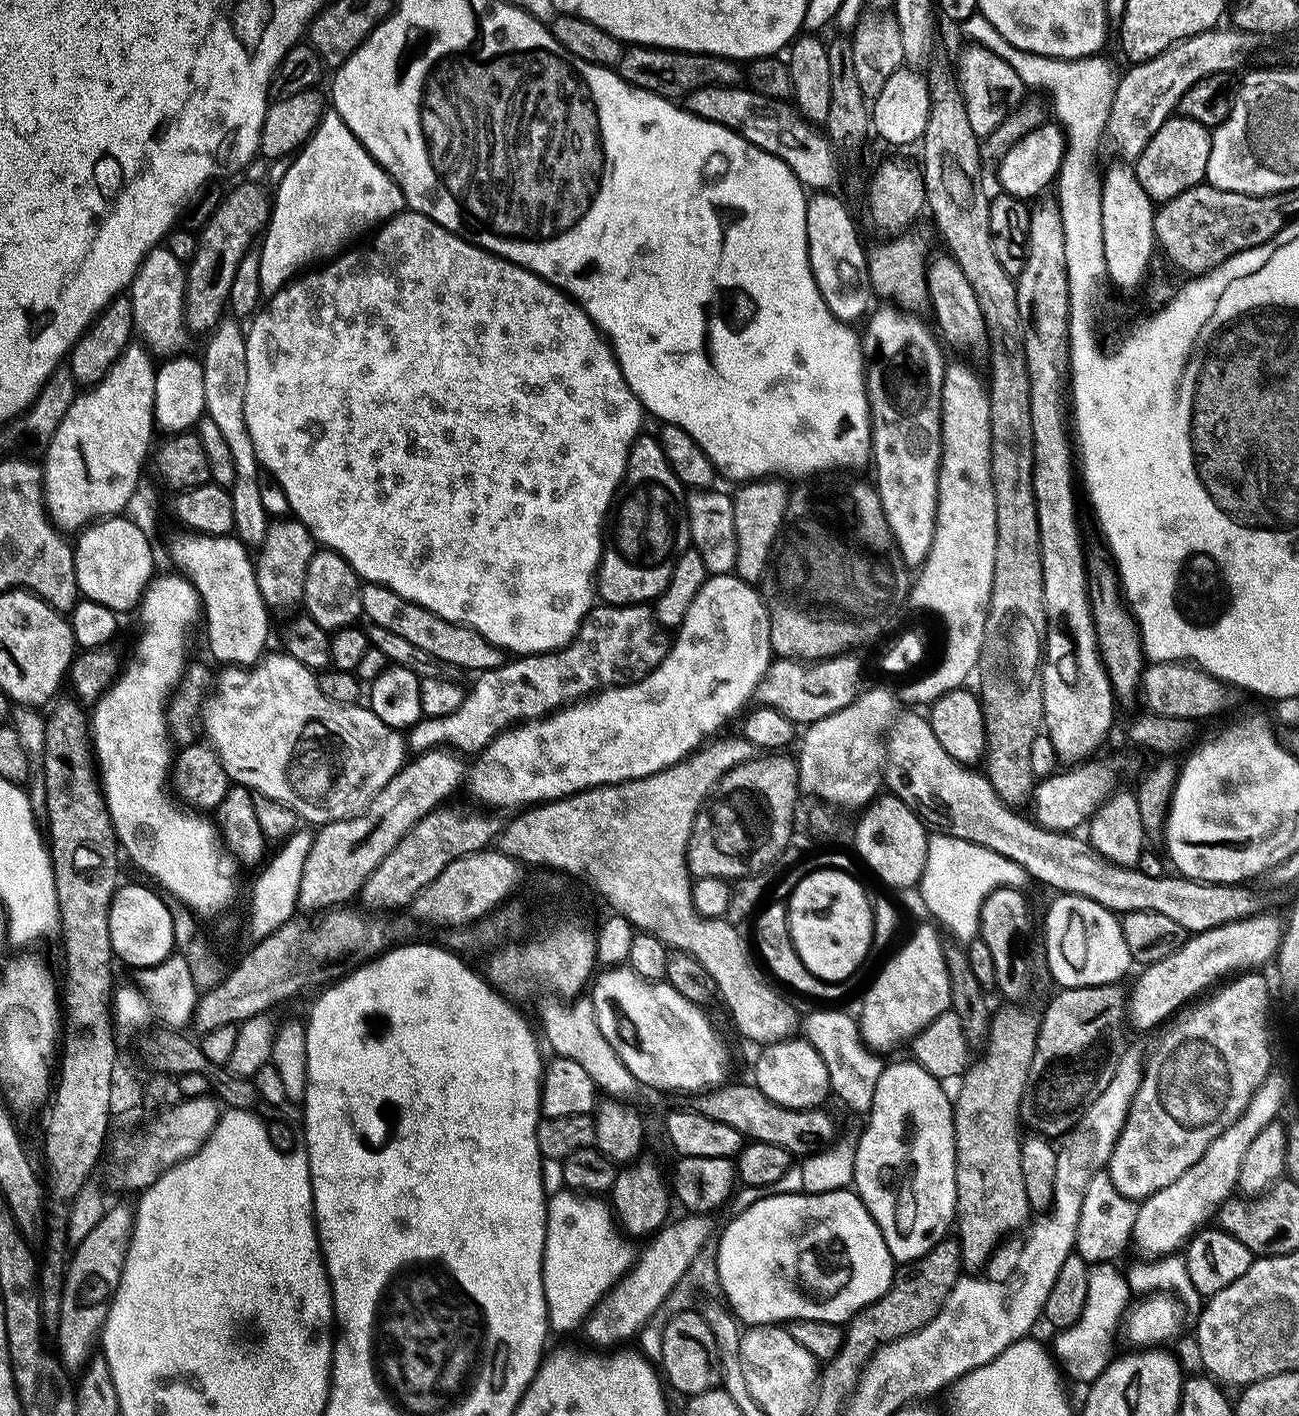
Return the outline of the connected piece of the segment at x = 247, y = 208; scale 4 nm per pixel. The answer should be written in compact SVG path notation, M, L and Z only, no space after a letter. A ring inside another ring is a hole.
M240 184L237 188L230 189L225 194L224 201L213 210L212 214L210 213L204 227L198 232L196 249L191 260L186 264L184 320L189 333L211 333L220 323L226 312L230 286L234 286L234 274L238 272L238 262L242 262L242 258L253 247L252 239L256 235L257 239L267 229L268 218L272 214L272 200L269 189L261 184Z

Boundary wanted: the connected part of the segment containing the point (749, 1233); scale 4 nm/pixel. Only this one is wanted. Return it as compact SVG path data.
M855 1191L761 1196L764 1196L761 1200L753 1199L747 1208L739 1209L721 1232L719 1229L714 1244L719 1291L724 1292L727 1307L741 1325L780 1326L793 1320L817 1320L844 1326L854 1313L887 1294L892 1285L894 1261L874 1218Z

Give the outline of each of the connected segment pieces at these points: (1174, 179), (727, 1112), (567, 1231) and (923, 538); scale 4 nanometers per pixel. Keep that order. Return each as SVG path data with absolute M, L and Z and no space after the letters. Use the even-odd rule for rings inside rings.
M1176 114L1150 138L1142 154L1134 161L1136 177L1142 182L1142 190L1153 202L1165 202L1177 198L1183 191L1205 183L1206 162L1210 162L1212 134L1209 128L1197 120Z
M725 1082L719 1088L709 1088L695 1093L691 1097L691 1111L702 1114L706 1118L714 1118L718 1122L726 1122L726 1126L734 1126L749 1141L770 1142L770 1146L782 1146L782 1150L792 1153L793 1157L803 1158L828 1147L837 1139L836 1124L832 1116L818 1108L787 1108L778 1106L755 1083L732 1084Z
M561 1190L547 1197L548 1221L542 1262L542 1286L553 1333L581 1327L592 1309L634 1263L633 1241L621 1232L603 1199L579 1191Z
M888 302L883 305L885 308L877 307L875 311L867 317L868 325L862 328L862 347L864 349L864 375L868 385L868 405L872 411L872 458L871 463L876 464L876 480L874 487L876 493L880 495L882 510L886 510L886 522L892 532L894 542L898 546L900 556L909 569L919 569L924 559L930 554L930 546L934 542L934 532L936 530L936 511L938 510L938 478L940 477L940 455L942 454L942 386L944 385L944 370L946 359L944 352L940 349L941 341L937 333L931 327L927 328L916 314L909 314L905 309L897 306L895 303Z

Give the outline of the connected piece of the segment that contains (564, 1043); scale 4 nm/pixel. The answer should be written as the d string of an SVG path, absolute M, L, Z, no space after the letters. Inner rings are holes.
M544 998L540 1004L540 1028L539 1031L542 1033L544 1031L544 1036L548 1039L548 1044L553 1049L551 1050L555 1055L561 1056L562 1058L571 1058L574 1062L578 1062L578 1066L583 1066L586 1069L586 1074L590 1074L590 1078L594 1078L597 1089L601 1093L604 1093L607 1097L613 1098L617 1101L632 1102L635 1101L634 1098L639 1092L642 1092L642 1085L638 1082L638 1078L634 1078L634 1074L630 1074L630 1070L626 1070L626 1062L622 1062L622 1058L618 1058L618 1053L614 1051L614 1046L610 1046L610 1042L606 1042L606 1037L602 1035L602 1029L598 1027L598 1018L594 1018L594 1006L592 1005L591 999L588 998L576 998L569 1002L564 998Z

